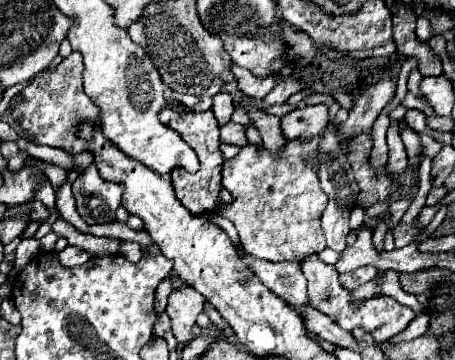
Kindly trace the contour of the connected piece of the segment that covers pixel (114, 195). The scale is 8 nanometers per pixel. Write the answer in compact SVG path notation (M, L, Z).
M91 162L73 182L73 194L77 200L77 212L87 224L105 224L115 218L123 186L103 182L99 170L95 170L95 162Z

